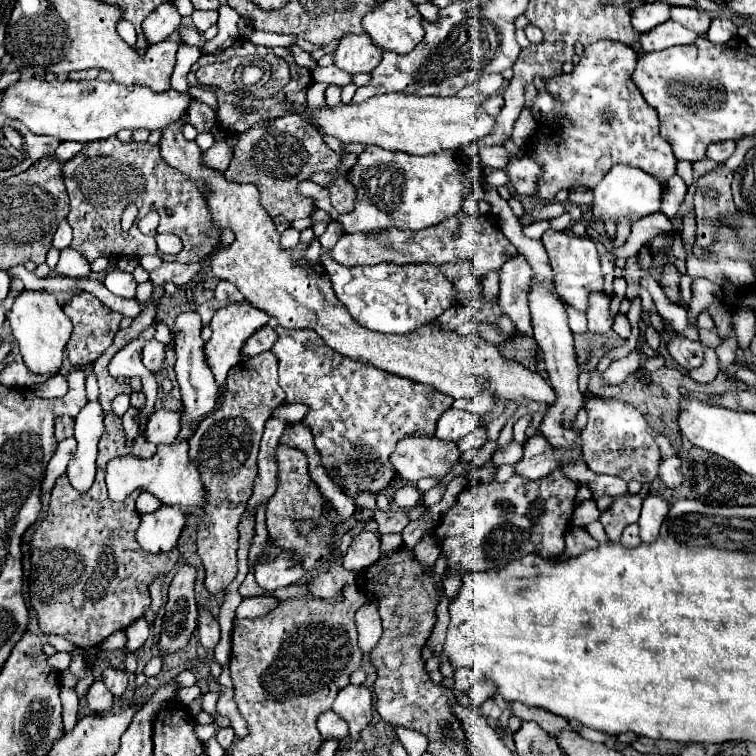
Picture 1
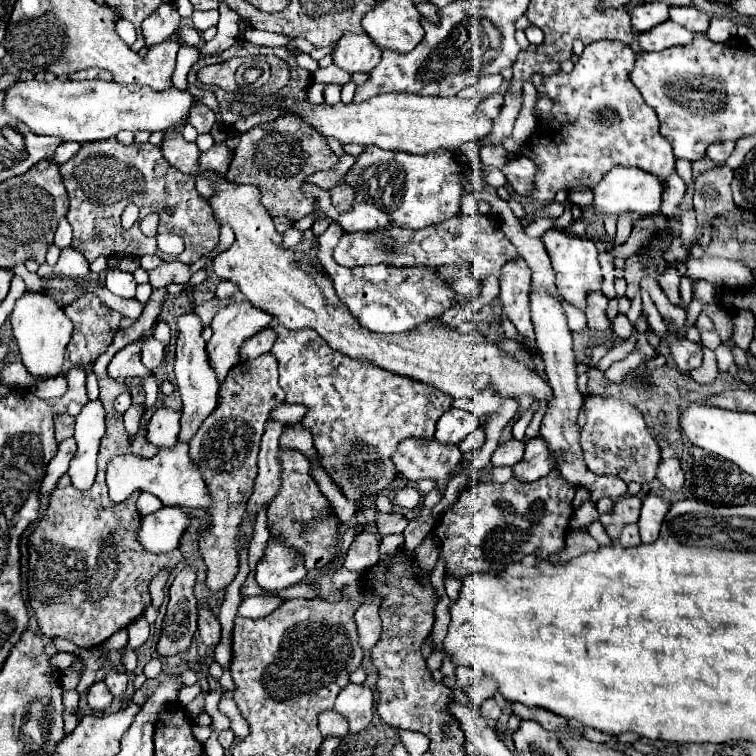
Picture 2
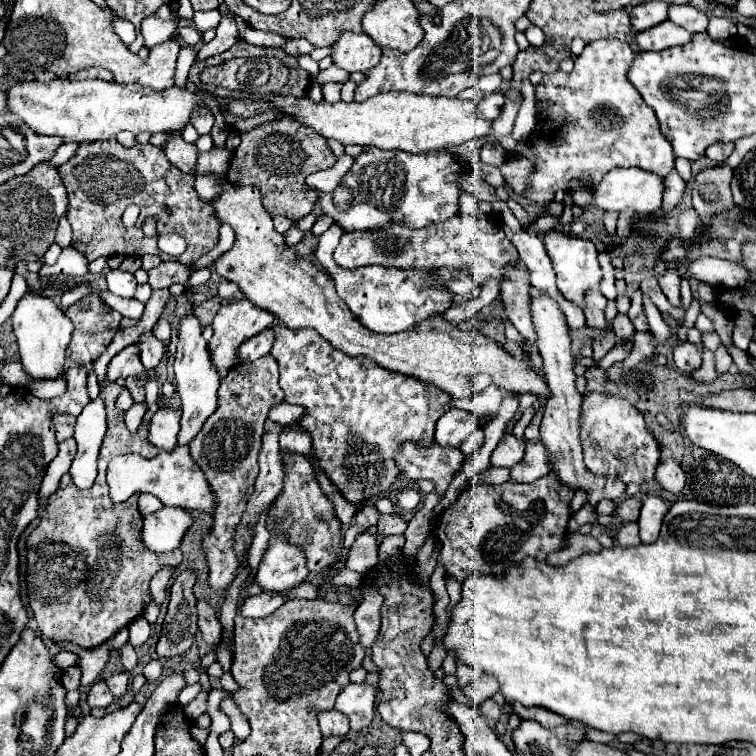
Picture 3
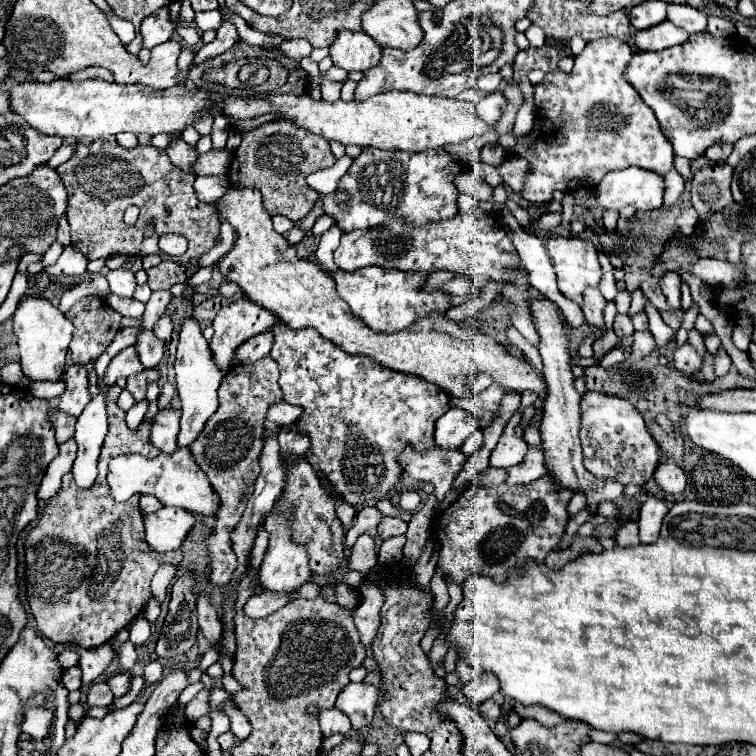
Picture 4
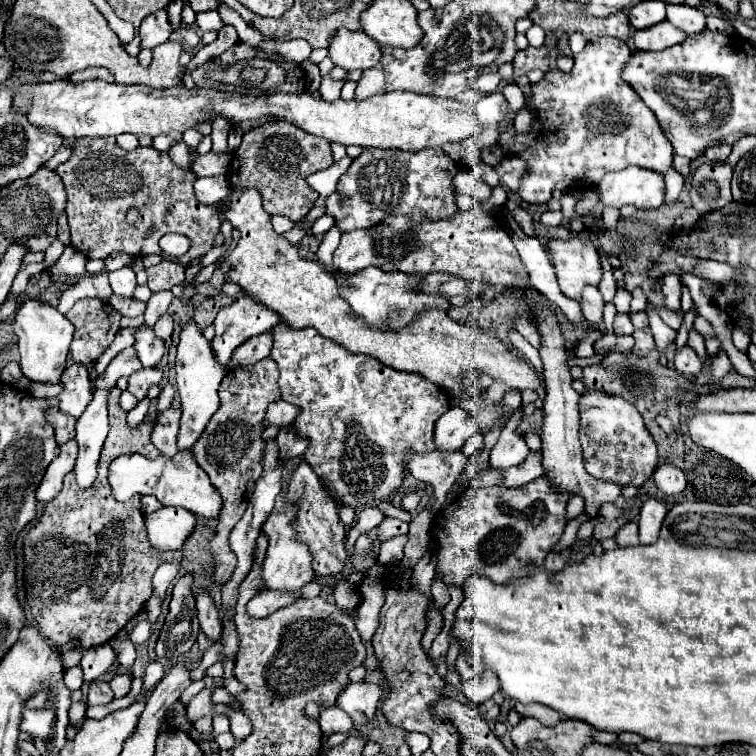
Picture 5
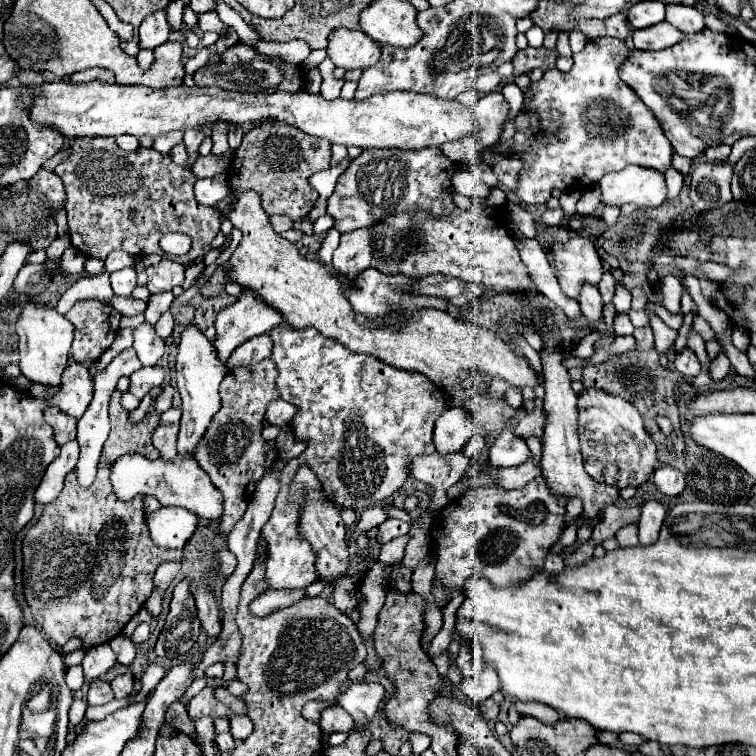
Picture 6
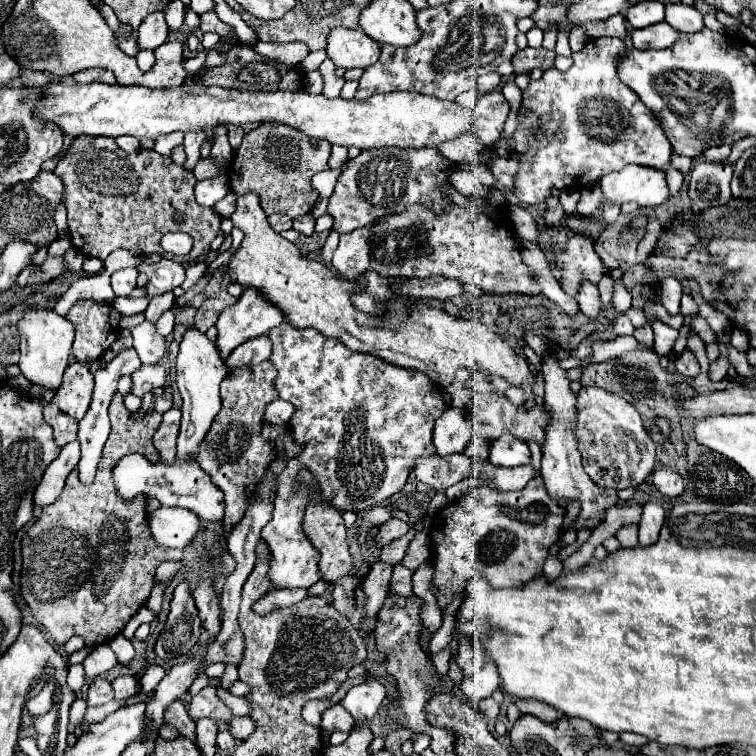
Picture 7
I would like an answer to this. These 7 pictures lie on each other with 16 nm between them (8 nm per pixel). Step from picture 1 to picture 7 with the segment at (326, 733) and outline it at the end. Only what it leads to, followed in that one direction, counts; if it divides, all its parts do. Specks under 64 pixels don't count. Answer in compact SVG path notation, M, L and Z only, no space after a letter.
M342 704L328 708L322 716L322 730L326 730L326 732L334 732L334 730L350 732L354 728L354 724L356 722L352 720L352 714Z

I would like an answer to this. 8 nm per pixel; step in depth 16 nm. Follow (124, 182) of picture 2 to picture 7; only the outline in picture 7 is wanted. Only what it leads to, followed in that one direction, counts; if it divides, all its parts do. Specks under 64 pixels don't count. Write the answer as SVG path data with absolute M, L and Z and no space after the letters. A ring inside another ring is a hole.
M76 136L54 174L64 184L70 240L84 256L106 260L114 250L124 248L140 256L160 254L176 262L194 262L210 252L210 244L220 232L220 218L214 210L194 200L194 174L154 150L140 148L134 154L126 154L114 140ZM176 212L184 212L186 222L176 224L172 220ZM176 230L184 230L194 238L192 252L186 256L168 254L160 246L160 238Z

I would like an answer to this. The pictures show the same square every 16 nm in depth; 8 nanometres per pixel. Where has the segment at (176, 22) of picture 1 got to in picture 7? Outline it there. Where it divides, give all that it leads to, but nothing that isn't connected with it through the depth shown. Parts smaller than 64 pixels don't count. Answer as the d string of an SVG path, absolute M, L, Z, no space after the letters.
M154 12L154 14L146 16L144 22L140 24L136 44L140 50L154 50L166 42L166 36L168 36L168 26L166 26L164 14Z

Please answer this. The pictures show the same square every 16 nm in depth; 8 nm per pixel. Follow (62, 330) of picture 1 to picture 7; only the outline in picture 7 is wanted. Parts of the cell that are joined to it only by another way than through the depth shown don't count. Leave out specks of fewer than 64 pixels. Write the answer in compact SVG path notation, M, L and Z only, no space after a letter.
M28 308L22 322L18 324L18 330L20 330L20 362L18 362L18 366L20 366L22 374L32 384L40 386L40 396L34 396L34 398L48 404L56 396L56 390L62 384L62 376L68 366L70 348L74 342L74 328L64 316L58 316L54 310Z

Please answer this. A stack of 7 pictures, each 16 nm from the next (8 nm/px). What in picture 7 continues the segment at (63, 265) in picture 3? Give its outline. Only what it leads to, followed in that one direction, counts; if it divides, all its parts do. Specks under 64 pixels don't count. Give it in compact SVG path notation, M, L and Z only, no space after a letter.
M72 248L70 252L66 252L66 264L68 264L68 270L72 272L72 274L76 274L76 272L82 272L82 262L84 262L84 254L82 252L78 252L76 248Z

